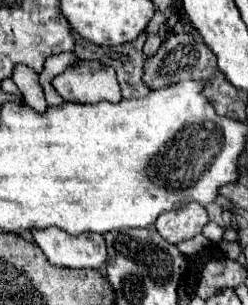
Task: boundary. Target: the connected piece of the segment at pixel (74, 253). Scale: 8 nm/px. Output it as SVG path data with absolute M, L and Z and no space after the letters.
M56 226L30 230L30 234L54 266L98 270L106 262L106 244L100 234L70 236Z

